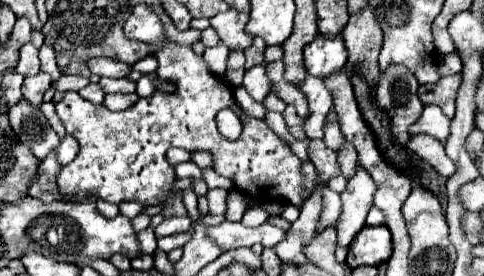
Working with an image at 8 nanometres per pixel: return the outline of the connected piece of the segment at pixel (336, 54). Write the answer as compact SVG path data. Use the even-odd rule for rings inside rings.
M318 34L304 48L304 64L312 76L326 78L328 74L340 70L348 60L348 52L344 48L342 36L322 36Z

